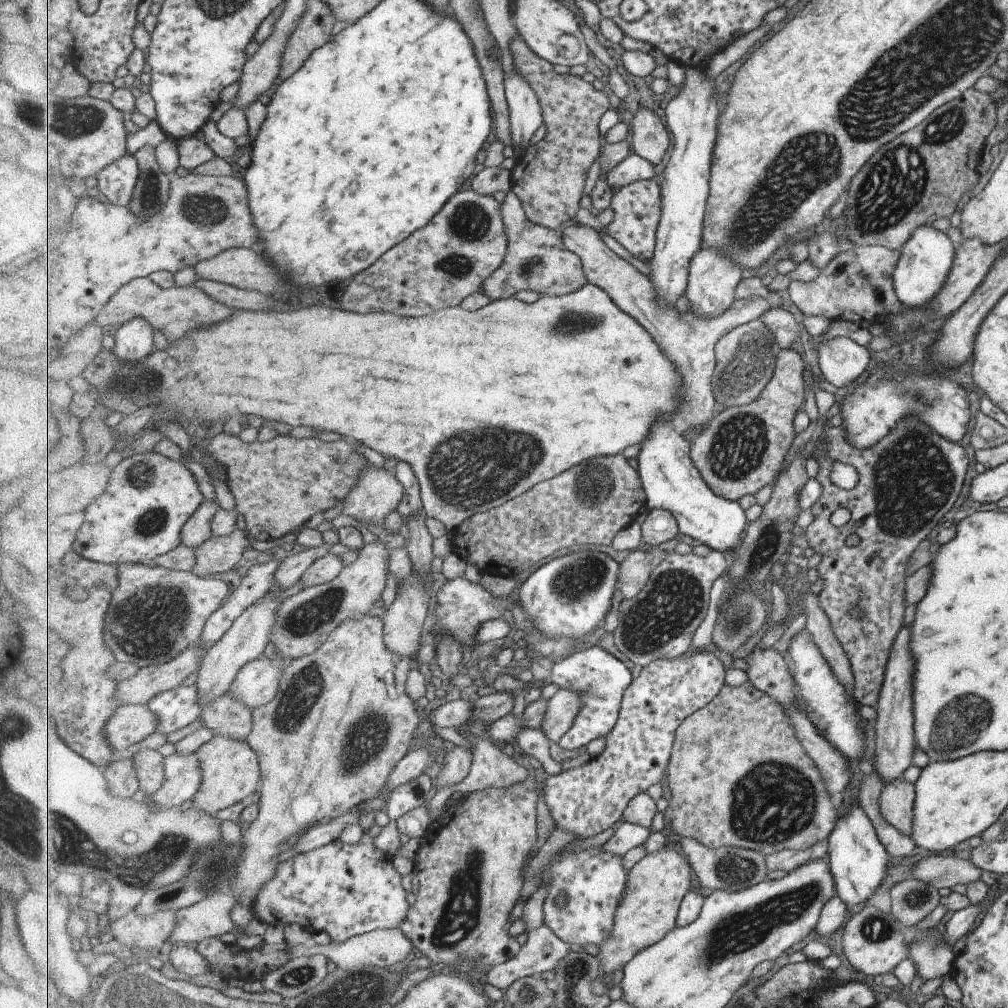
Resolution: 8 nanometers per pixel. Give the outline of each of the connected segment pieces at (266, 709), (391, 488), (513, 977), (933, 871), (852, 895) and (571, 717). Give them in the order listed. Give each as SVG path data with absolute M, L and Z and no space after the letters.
M372 616L364 617L362 620L349 620L344 622L340 628L314 653L301 659L294 659L285 668L283 679L281 682L280 694L276 696L273 703L256 709L253 721L255 722L253 733L250 735L249 743L253 745L259 752L261 764L264 766L266 777L264 778L263 797L260 801L260 811L258 818L251 824L246 836L245 842L245 861L239 868L237 877L232 883L231 890L241 896L240 903L254 912L257 905L262 887L265 887L269 880L274 878L277 873L277 866L282 862L279 854L286 852L287 847L292 843L297 844L298 837L301 837L306 831L314 828L314 825L322 824L325 821L334 820L335 818L344 816L348 810L352 810L354 806L362 805L370 799L378 797L384 786L389 781L396 767L404 760L406 756L415 749L412 736L420 724L420 716L416 710L416 701L409 695L406 690L406 682L410 676L410 666L412 660L410 657L394 654L386 644L386 625L384 617L372 618Z
M371 464L371 468L367 469L361 480L357 484L357 488L348 496L344 504L345 514L349 514L363 526L371 530L382 530L390 512L397 510L405 499L405 486L402 481L390 469L378 470Z
M546 924L529 932L529 943L510 962L488 970L488 982L504 991L524 977L538 977L555 970L572 948Z
M936 854L918 861L908 878L925 882L938 890L952 890L957 884L968 885L976 882L981 874L982 871L971 860Z
M860 802L852 806L846 814L839 814L837 826L827 840L829 841L828 857L831 861L830 872L836 881L838 896L854 914L860 905L868 902L886 876L889 867L887 866L888 851L883 847L870 817L860 806Z
M559 689L549 700L543 731L553 743L559 743L572 730L581 711L583 700L580 693Z

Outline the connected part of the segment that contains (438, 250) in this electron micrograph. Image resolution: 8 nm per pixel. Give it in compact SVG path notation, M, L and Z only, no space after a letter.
M467 188L454 195L428 227L388 251L368 271L354 278L343 296L343 308L363 315L398 313L403 317L423 317L442 309L460 307L468 296L483 292L485 282L505 263L508 256L509 233L503 204L491 194L480 194L474 188Z

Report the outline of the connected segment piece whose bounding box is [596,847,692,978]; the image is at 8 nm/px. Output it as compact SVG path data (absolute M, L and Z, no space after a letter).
M672 848L660 855L645 856L633 866L625 898L617 908L613 935L599 947L596 955L601 961L601 970L606 978L612 971L624 970L645 948L660 942L679 926L681 908L692 888L692 866L687 856Z

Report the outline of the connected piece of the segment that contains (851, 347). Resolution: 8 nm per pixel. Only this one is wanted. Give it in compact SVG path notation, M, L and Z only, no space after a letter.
M838 337L820 343L818 364L824 378L838 388L847 390L854 386L861 376L867 374L870 353L847 337Z

